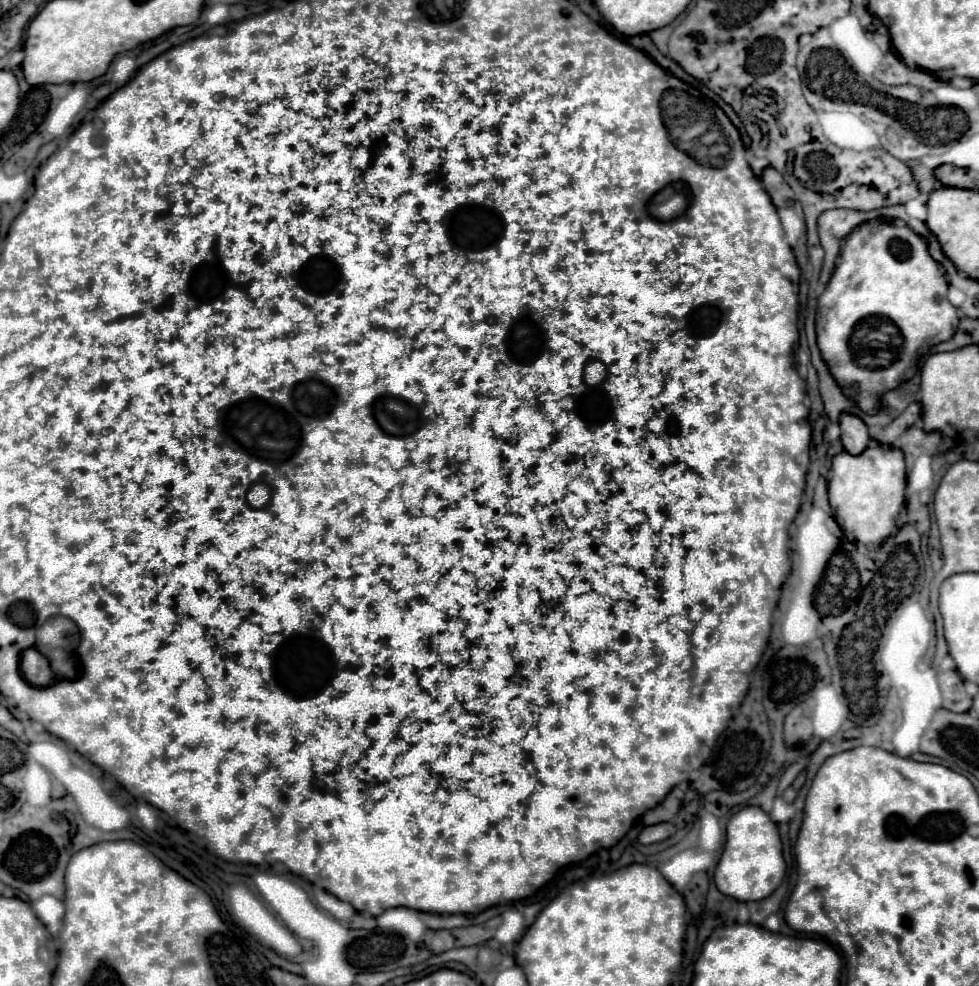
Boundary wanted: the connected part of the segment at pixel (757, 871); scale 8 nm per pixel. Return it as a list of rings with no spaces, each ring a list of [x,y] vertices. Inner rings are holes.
[[[745,806],[727,822],[725,850],[715,868],[713,880],[719,892],[739,902],[757,902],[775,892],[785,876],[785,860],[781,852],[781,838],[777,824],[757,806]]]

